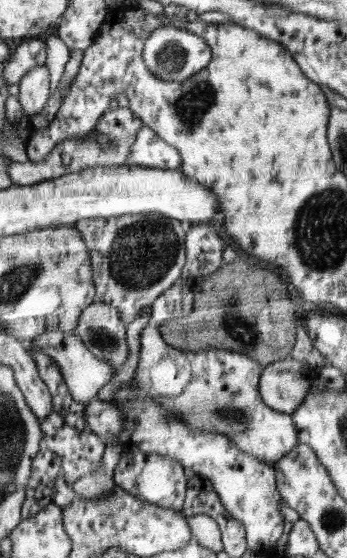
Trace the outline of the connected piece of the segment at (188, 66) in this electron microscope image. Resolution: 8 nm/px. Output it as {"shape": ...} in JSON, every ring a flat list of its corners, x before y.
{"shape":[[163,26,148,34,146,53,152,60,152,72,163,81,183,82,206,68,213,59,213,50,207,45,206,38,191,30,175,26]]}

